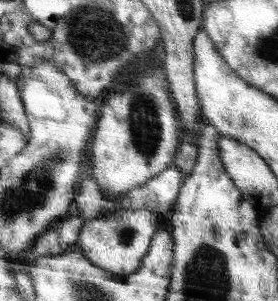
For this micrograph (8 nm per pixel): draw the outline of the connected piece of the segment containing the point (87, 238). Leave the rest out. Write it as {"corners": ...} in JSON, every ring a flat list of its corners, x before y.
{"corners":[[114,210,101,217,85,220,78,241,71,245,72,248,82,247,86,256,96,266,104,271,118,275,130,275,143,263,151,243,156,235,156,219,150,211,140,210]]}

